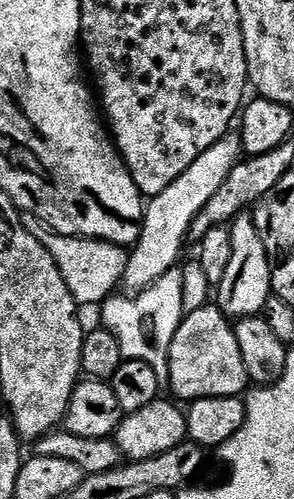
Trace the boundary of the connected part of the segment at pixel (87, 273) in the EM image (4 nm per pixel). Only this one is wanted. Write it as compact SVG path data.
M24 214L21 215L20 221L26 230L30 230L30 234L34 234L34 238L38 238L38 242L42 242L50 258L54 258L77 305L103 305L104 301L117 291L128 261L128 252L121 245L111 244L105 240L90 240L86 236L61 236L59 232L54 231L49 224L42 223L36 216Z

